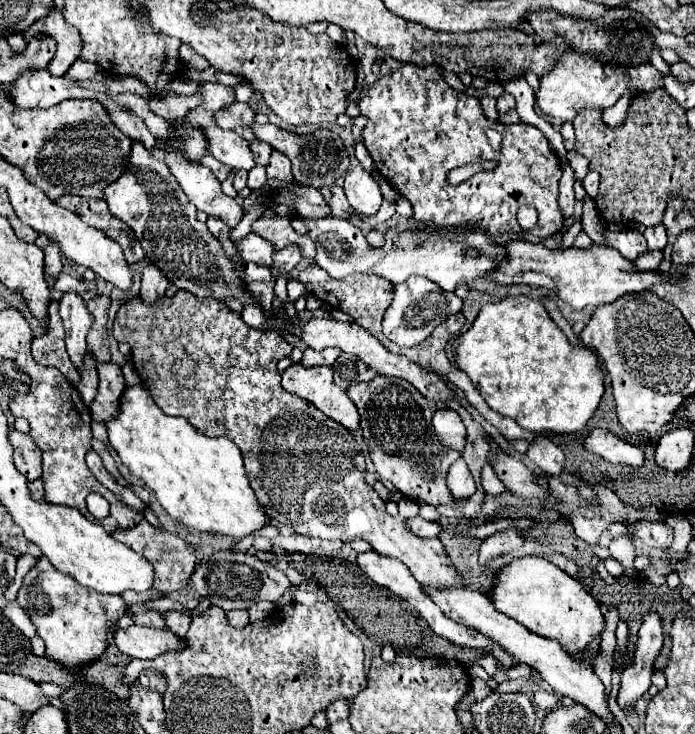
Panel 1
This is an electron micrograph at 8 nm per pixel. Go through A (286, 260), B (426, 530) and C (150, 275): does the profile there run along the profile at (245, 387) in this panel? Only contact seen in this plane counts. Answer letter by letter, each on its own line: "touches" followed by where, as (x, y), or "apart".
A: apart
B: touches (418, 534)
C: touches (152, 302)

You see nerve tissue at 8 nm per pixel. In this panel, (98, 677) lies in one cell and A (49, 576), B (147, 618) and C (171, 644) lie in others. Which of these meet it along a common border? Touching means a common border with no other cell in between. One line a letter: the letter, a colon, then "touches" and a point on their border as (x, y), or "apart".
A: touches (98, 660)
B: apart
C: touches (119, 649)

